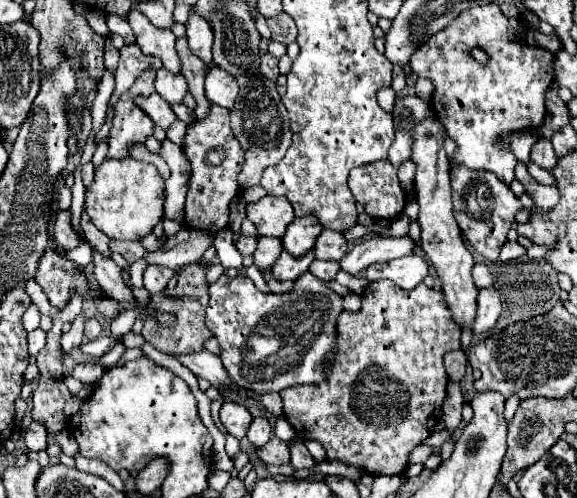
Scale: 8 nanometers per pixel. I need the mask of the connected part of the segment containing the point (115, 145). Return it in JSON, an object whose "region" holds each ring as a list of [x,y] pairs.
{"region":[[[131,87],[115,105],[113,105],[113,125],[107,135],[107,157],[125,159],[133,145],[145,143],[153,135],[155,123],[147,113],[135,105],[135,97],[149,97],[155,91],[153,87]]]}

